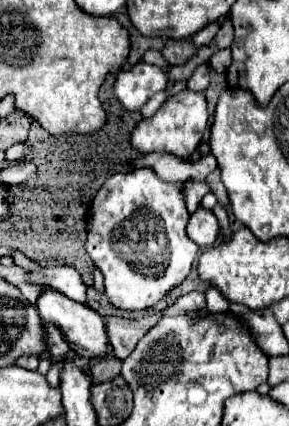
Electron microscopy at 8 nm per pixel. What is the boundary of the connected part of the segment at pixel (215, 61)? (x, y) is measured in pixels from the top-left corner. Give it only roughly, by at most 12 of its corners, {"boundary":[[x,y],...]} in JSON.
{"boundary":[[229,50],[215,52],[209,64],[217,73],[225,73],[231,64]]}

